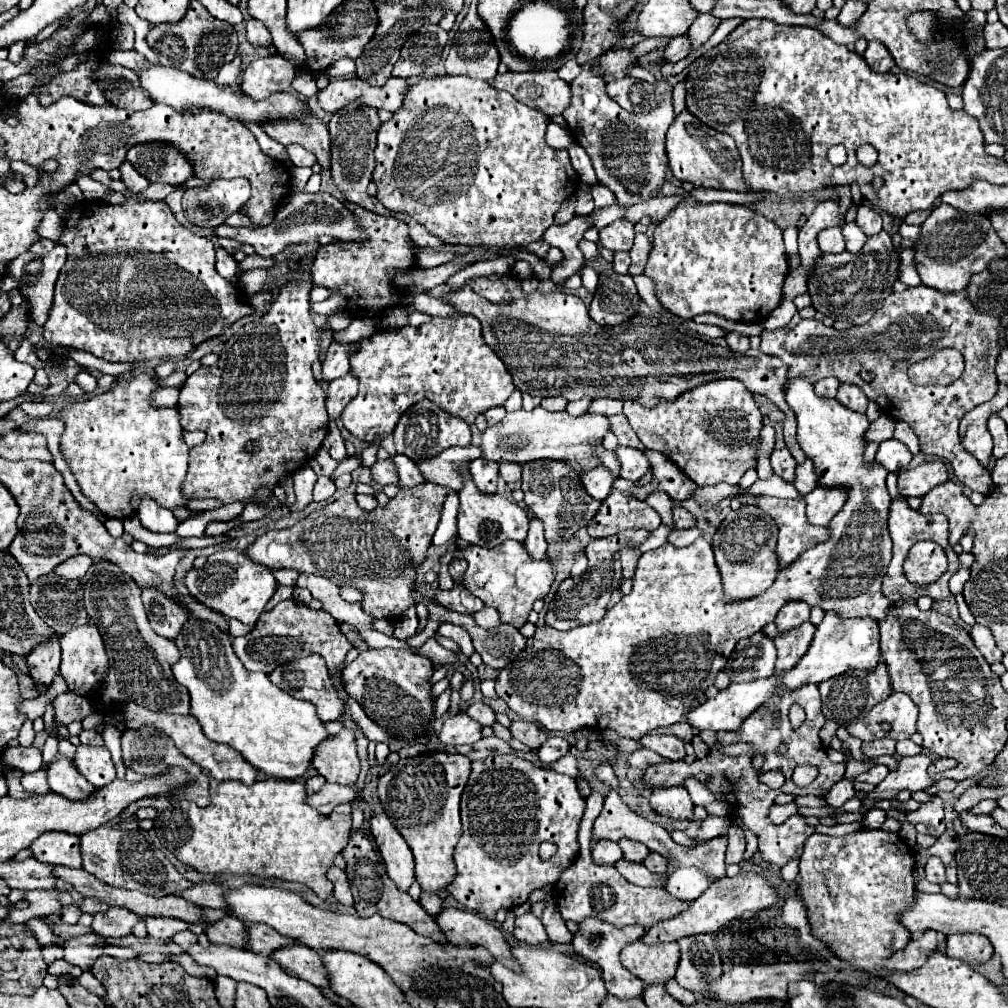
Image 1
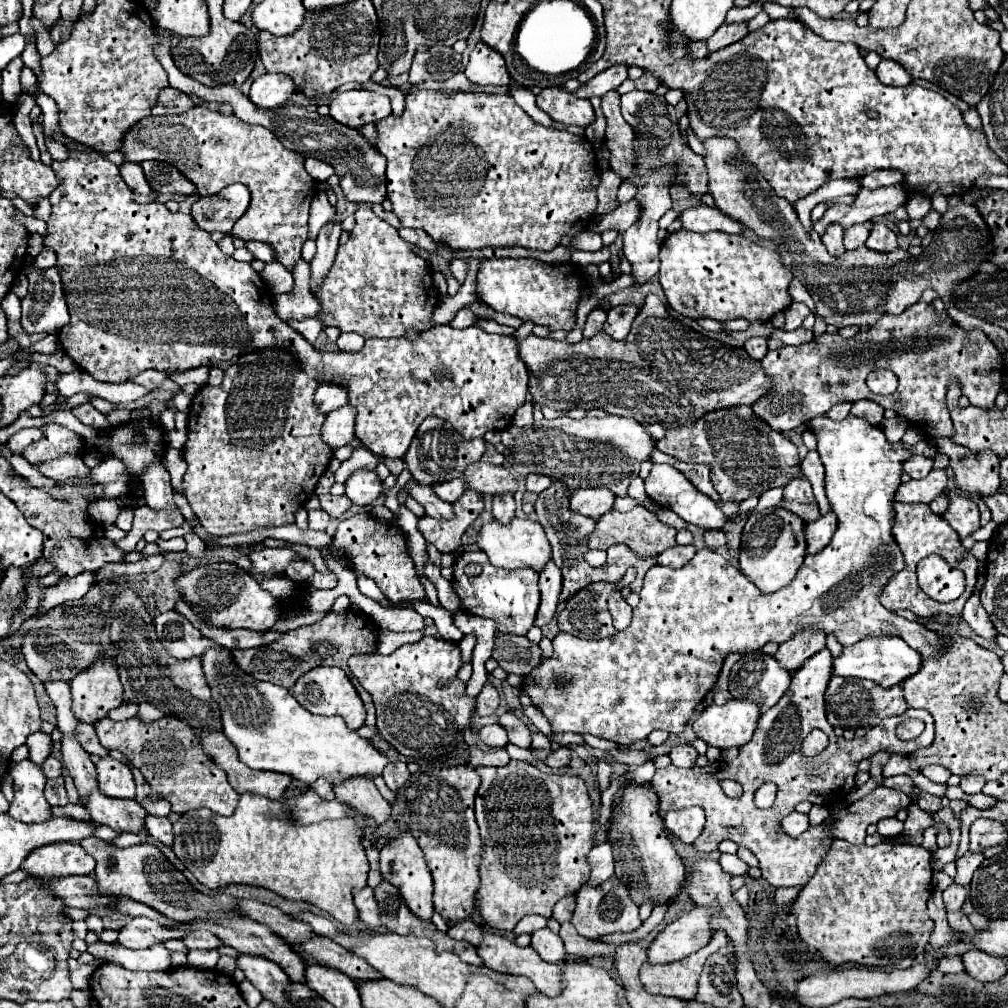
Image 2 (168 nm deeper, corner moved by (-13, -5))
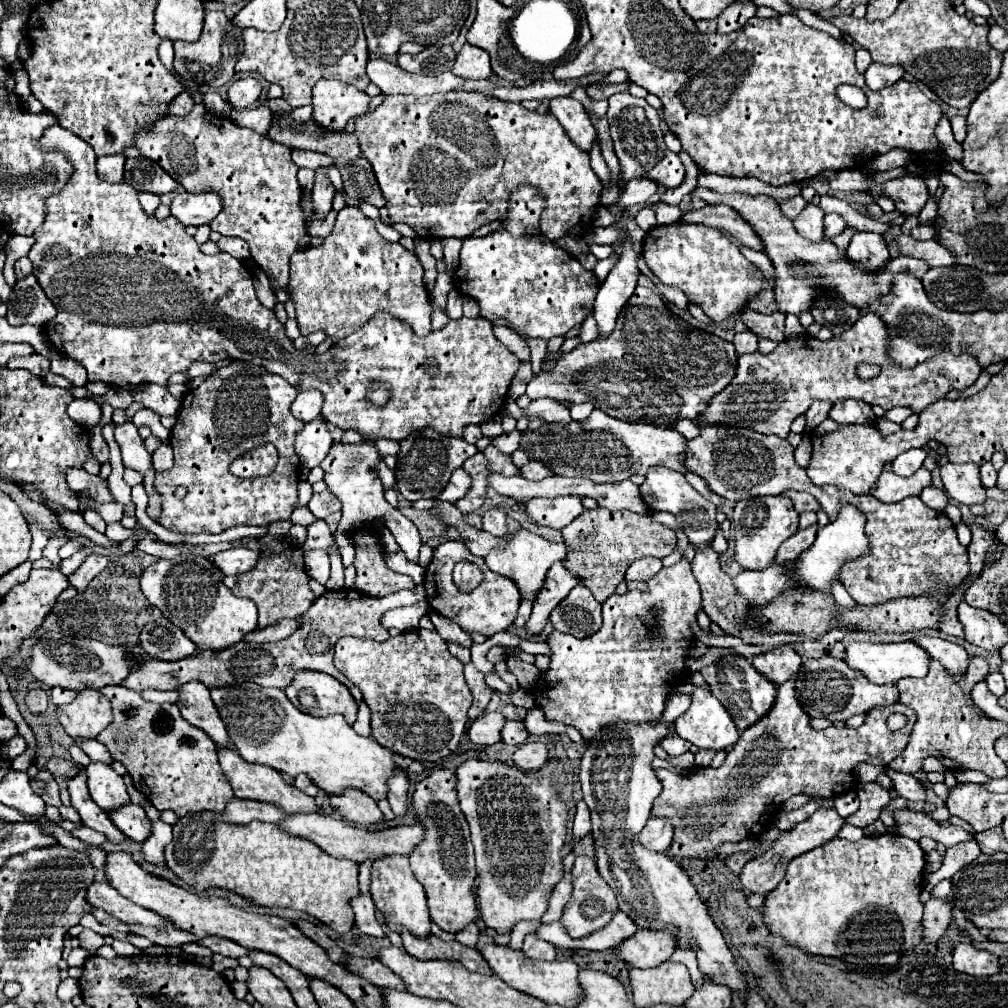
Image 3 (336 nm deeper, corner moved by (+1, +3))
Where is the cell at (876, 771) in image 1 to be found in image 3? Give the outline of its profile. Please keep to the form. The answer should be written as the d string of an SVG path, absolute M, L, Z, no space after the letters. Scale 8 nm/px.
M888 770L888 776L892 778L892 788L898 792L898 796L906 800L926 800L926 788L920 780L916 780L910 774L898 774L894 770Z

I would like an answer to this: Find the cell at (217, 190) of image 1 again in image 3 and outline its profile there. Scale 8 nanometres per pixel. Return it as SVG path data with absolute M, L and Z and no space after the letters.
M180 192L172 200L170 214L178 218L184 226L202 226L202 224L210 224L210 220L216 218L220 208L222 208L222 198L218 194Z

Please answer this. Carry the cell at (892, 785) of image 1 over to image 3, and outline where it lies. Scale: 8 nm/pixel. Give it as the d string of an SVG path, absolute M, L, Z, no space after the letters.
M826 808L816 810L816 812L810 816L810 820L804 820L804 822L800 822L798 826L794 826L792 830L784 832L762 856L750 860L750 862L742 868L742 872L740 872L740 882L742 882L744 890L748 890L748 892L752 892L752 894L766 894L766 892L774 890L774 888L778 886L778 882L784 878L786 866L788 866L788 862L790 862L792 858L796 858L796 856L800 856L800 854L806 854L806 852L810 852L810 850L814 850L814 848L818 848L818 846L830 842L830 840L838 834L838 830L842 828L842 824L844 824L844 818L842 818L836 810L826 810Z

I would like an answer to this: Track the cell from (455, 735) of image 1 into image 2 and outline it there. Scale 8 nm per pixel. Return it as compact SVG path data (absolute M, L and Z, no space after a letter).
M498 723L480 728L478 734L480 734L480 740L482 740L486 746L490 746L490 748L506 746L506 744L508 744L507 732L504 727Z

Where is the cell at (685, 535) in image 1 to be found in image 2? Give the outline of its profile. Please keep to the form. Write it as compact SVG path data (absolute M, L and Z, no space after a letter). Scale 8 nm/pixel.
M688 544L688 546L672 546L668 548L666 552L662 552L658 556L658 564L664 564L664 566L672 566L672 568L678 568L678 566L684 566L688 560L694 558L694 554L698 552L698 548L694 544Z

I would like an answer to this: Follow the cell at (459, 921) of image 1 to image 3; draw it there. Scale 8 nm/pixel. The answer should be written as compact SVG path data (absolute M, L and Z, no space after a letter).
M496 944L484 946L482 956L492 966L492 970L496 972L498 978L502 978L506 984L512 984L512 988L516 988L528 996L540 998L546 1004L560 1004L560 1006L580 1004L580 996L582 996L582 988L578 982L580 966L574 964L572 960L536 962L536 960L526 958L520 950L512 950L510 946L496 946Z

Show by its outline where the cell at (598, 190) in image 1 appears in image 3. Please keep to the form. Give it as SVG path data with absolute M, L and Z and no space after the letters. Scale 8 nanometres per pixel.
M620 92L610 96L608 106L608 122L610 122L610 136L614 142L616 156L622 166L622 174L626 180L632 178L650 178L666 188L680 186L684 180L684 166L678 154L670 152L664 144L664 134L660 130L660 116L654 108L648 106L644 98L634 98L628 92Z

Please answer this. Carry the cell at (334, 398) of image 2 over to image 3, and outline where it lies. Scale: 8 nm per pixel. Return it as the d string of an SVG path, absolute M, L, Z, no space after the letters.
M306 390L300 392L292 404L292 414L302 420L302 422L310 422L314 418L320 416L320 408L322 408L322 394L318 390Z

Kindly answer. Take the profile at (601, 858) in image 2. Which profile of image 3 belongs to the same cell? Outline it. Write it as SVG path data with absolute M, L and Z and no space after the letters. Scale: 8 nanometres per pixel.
M570 852L570 854L562 860L564 876L562 876L560 884L556 884L556 888L552 890L548 910L546 910L544 916L542 916L542 924L550 924L550 922L556 922L556 920L562 918L562 910L564 910L564 906L568 904L570 894L572 894L572 874L570 874L570 868L572 868L574 860L576 860L576 854L574 854L574 852Z

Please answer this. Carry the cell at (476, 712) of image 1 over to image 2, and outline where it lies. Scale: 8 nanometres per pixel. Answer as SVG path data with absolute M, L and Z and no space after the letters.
M502 712L498 716L498 724L502 724L506 728L512 744L516 744L520 748L530 748L530 730L524 726L524 722L516 714Z

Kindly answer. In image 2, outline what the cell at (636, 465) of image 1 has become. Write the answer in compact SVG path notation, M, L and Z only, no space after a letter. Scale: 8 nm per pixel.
M652 464L652 470L648 474L648 478L644 480L646 484L646 494L650 498L654 498L658 504L674 510L680 518L684 518L686 522L692 522L700 528L722 528L724 522L726 522L726 516L722 514L722 510L706 496L702 494L700 490L696 490L686 478L682 472L678 472L676 468L672 468L670 464Z

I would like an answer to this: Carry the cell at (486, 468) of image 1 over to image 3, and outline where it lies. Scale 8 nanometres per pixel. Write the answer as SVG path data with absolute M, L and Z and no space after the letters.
M498 508L488 510L484 514L484 526L482 526L482 530L490 532L492 536L504 536L508 532L508 528L506 528L506 514L502 510L498 510Z

